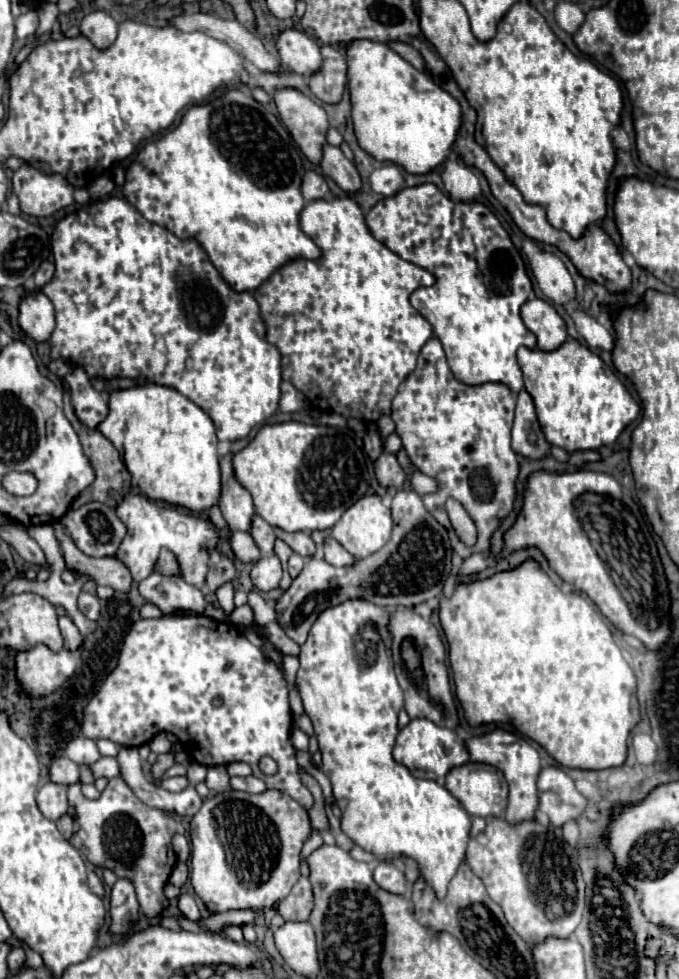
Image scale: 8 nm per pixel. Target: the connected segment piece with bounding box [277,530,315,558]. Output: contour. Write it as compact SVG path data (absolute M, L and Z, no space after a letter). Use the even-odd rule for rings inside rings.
M277 530L277 538L287 542L291 546L291 550L301 554L303 558L311 558L315 554L315 542L311 540L311 536L307 532L289 534L289 532L283 532L283 530Z

